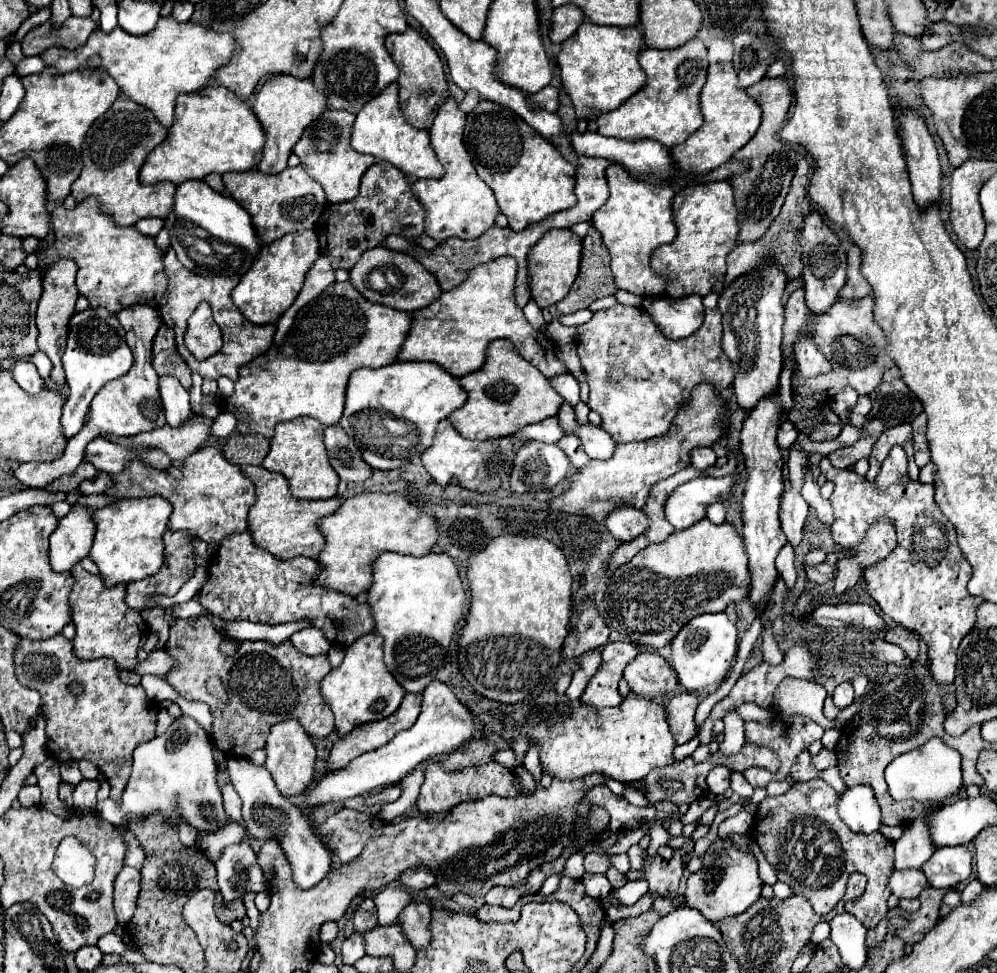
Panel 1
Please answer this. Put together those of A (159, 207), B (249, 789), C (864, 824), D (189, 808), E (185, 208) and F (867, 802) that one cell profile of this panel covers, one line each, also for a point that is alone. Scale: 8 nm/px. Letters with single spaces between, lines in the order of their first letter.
A
B
C F
D
E

